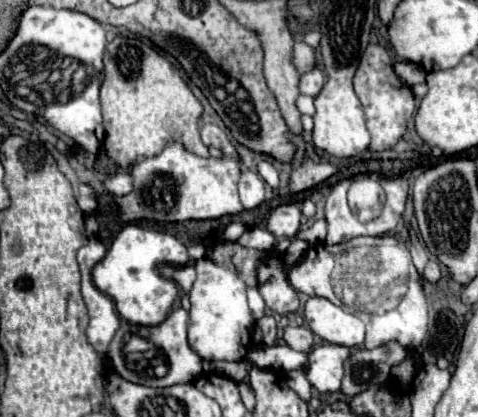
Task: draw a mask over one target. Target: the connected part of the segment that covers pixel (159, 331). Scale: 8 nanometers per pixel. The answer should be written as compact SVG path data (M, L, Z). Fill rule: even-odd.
M176 308L168 314L168 318L158 324L158 326L132 326L128 322L122 322L120 330L116 332L114 340L112 340L112 348L110 348L110 358L112 358L112 364L116 368L116 372L126 378L126 380L132 380L136 384L144 384L144 386L154 386L154 388L166 388L166 386L174 386L174 384L182 384L182 382L194 382L200 374L204 374L204 360L190 348L188 340L186 340L186 326L188 326L188 312L184 308ZM132 334L138 334L142 336L144 340L152 342L156 348L160 348L168 362L156 362L156 370L130 370L126 366L126 360L124 360L124 344L126 344L126 338L132 336Z

